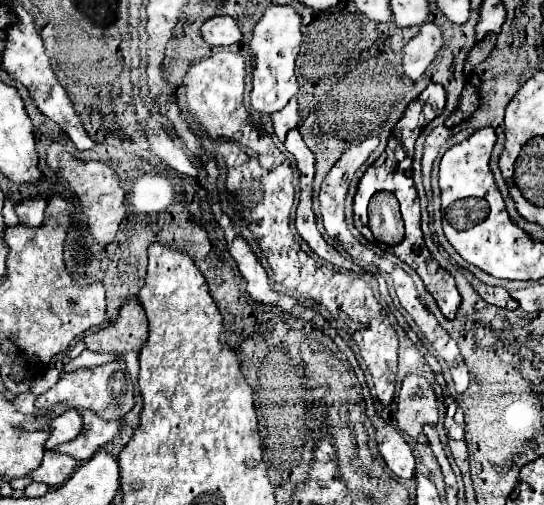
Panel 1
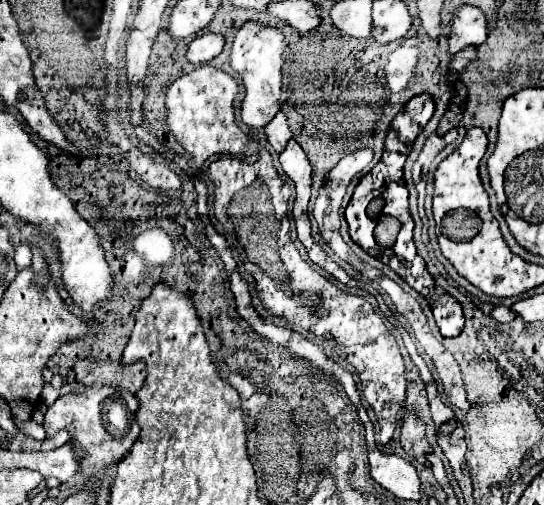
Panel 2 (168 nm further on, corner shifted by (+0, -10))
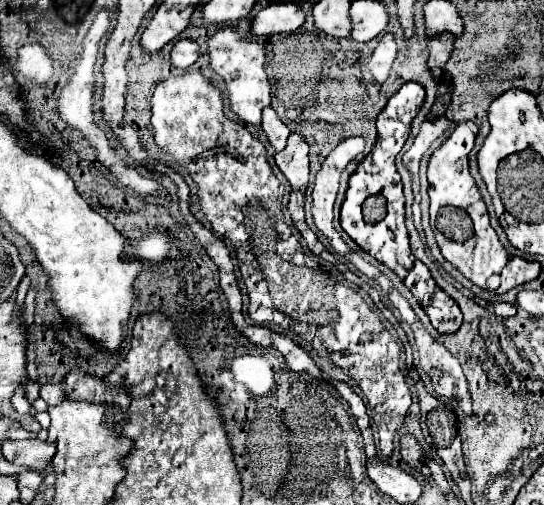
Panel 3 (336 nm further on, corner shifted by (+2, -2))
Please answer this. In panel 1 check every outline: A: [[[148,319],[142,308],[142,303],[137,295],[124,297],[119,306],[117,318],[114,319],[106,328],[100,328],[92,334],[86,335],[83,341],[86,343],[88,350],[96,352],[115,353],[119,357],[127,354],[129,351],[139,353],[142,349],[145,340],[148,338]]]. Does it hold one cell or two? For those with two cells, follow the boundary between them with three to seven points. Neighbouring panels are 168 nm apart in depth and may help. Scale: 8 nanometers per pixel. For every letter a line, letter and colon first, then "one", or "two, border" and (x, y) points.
A: one

